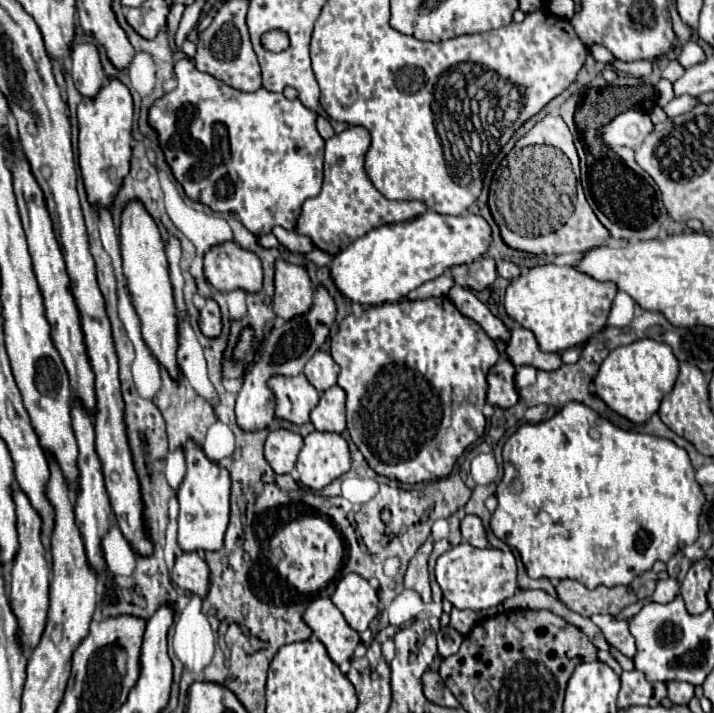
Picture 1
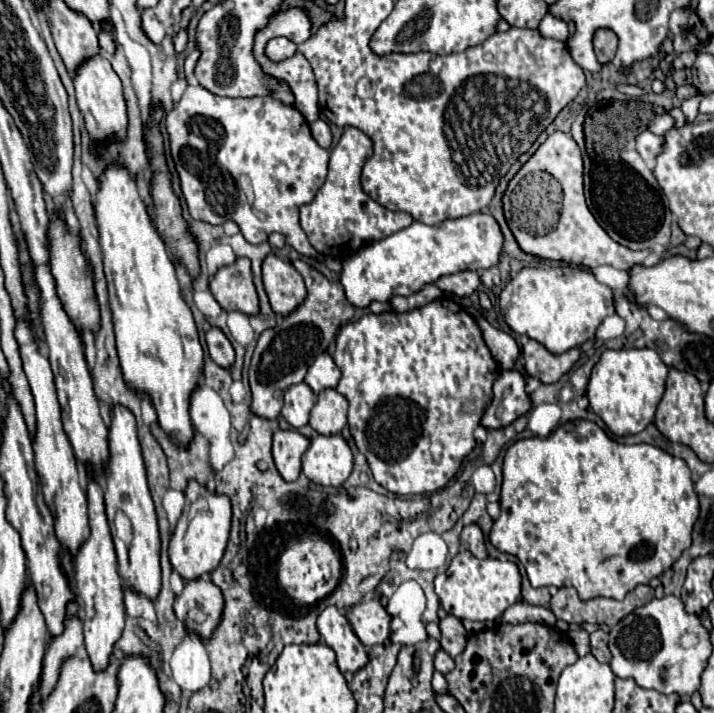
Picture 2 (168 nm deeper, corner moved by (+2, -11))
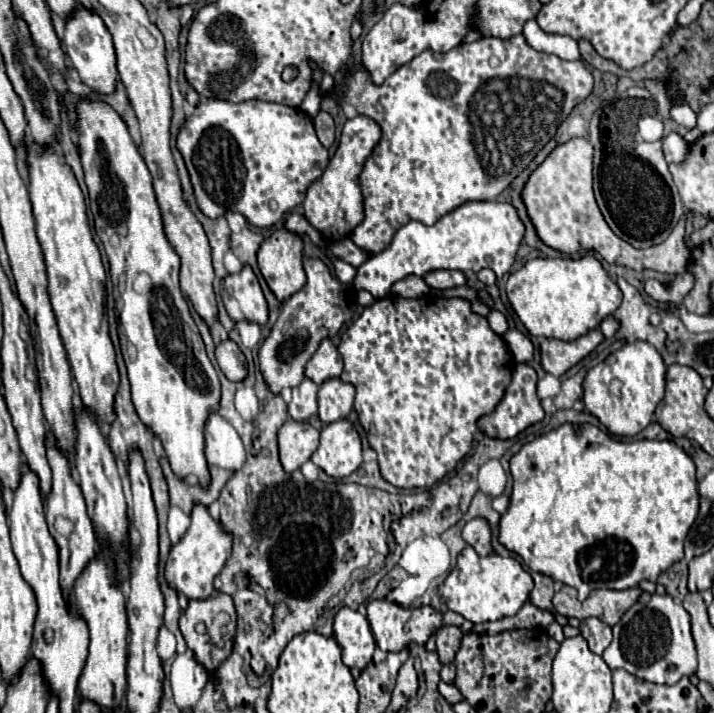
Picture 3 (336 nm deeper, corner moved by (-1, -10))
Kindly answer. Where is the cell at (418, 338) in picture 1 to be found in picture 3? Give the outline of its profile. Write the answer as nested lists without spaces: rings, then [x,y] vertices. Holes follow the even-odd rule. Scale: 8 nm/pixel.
[[[424,296],[418,300],[408,300],[408,298],[382,298],[376,300],[372,306],[364,308],[362,316],[342,334],[340,338],[340,346],[338,352],[344,360],[344,372],[340,376],[342,382],[348,382],[356,388],[356,414],[360,418],[360,424],[366,432],[366,438],[372,446],[372,450],[378,454],[378,466],[380,466],[380,474],[386,482],[390,482],[396,488],[432,488],[436,482],[440,482],[448,472],[452,472],[456,468],[456,464],[470,452],[472,442],[474,442],[474,434],[478,432],[478,420],[486,414],[490,414],[494,410],[494,406],[502,400],[506,386],[510,384],[510,376],[512,376],[512,368],[514,368],[514,360],[508,354],[506,344],[502,342],[502,336],[494,334],[488,326],[488,320],[474,314],[470,310],[470,302],[464,298],[442,298],[442,296]]]

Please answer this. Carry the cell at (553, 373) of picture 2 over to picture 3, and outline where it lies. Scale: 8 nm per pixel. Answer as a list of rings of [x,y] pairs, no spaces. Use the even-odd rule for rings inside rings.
[[[590,330],[574,342],[562,340],[544,340],[540,344],[540,360],[542,368],[552,376],[562,376],[566,370],[576,366],[582,358],[586,358],[600,342],[604,340],[600,330]]]

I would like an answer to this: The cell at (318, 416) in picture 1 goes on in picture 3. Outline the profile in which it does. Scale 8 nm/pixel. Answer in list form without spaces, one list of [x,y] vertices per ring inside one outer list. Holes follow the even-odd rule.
[[[340,378],[326,380],[318,390],[318,416],[324,424],[348,418],[354,404],[354,386]]]

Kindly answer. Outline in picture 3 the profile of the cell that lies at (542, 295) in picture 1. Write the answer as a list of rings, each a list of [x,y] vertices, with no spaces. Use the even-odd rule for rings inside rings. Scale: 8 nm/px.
[[[594,256],[580,260],[570,258],[536,258],[524,268],[510,274],[506,282],[506,296],[520,322],[532,336],[558,338],[574,342],[576,338],[596,330],[600,322],[614,314],[622,304],[622,292],[610,280],[602,264]]]

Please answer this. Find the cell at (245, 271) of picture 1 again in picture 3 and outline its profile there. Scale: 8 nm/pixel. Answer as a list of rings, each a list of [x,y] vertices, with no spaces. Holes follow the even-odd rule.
[[[248,264],[242,266],[240,272],[236,274],[228,274],[224,278],[224,292],[222,292],[222,302],[226,306],[226,312],[232,320],[248,320],[248,322],[256,322],[256,324],[266,324],[268,320],[268,306],[266,306],[266,298],[262,294],[262,288],[256,280],[256,274],[252,272],[252,268]]]

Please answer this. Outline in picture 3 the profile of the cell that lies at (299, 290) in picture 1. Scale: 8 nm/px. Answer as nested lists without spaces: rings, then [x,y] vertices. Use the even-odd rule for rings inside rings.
[[[278,230],[266,238],[258,250],[258,268],[280,302],[302,290],[306,274],[302,268],[300,236]]]

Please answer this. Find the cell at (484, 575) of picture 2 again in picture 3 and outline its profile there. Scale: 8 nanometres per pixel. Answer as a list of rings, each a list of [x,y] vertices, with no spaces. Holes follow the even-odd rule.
[[[466,546],[458,554],[456,566],[450,570],[448,578],[440,586],[440,596],[452,612],[458,612],[474,624],[482,624],[504,616],[514,616],[522,608],[522,604],[528,602],[532,586],[532,576],[516,558],[502,558],[498,554],[480,558],[472,546]]]

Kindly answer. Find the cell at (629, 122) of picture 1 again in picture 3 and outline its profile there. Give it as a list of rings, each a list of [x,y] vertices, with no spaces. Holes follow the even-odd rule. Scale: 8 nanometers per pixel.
[[[670,132],[662,138],[662,152],[666,162],[682,162],[682,158],[686,156],[686,150],[688,150],[688,144],[678,132]]]

